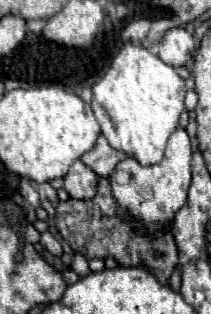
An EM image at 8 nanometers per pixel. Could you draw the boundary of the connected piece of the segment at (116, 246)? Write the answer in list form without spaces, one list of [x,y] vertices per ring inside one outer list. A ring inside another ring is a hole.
[[[100,178],[98,194],[92,200],[60,202],[60,206],[56,208],[56,226],[62,238],[70,244],[70,248],[74,252],[80,252],[86,260],[104,260],[112,256],[124,268],[146,268],[150,274],[156,276],[160,284],[168,284],[174,268],[178,266],[178,250],[172,232],[164,232],[150,238],[138,238],[134,232],[134,220],[130,220],[130,216],[126,216],[122,208],[118,208],[118,202],[112,198],[108,178]]]

